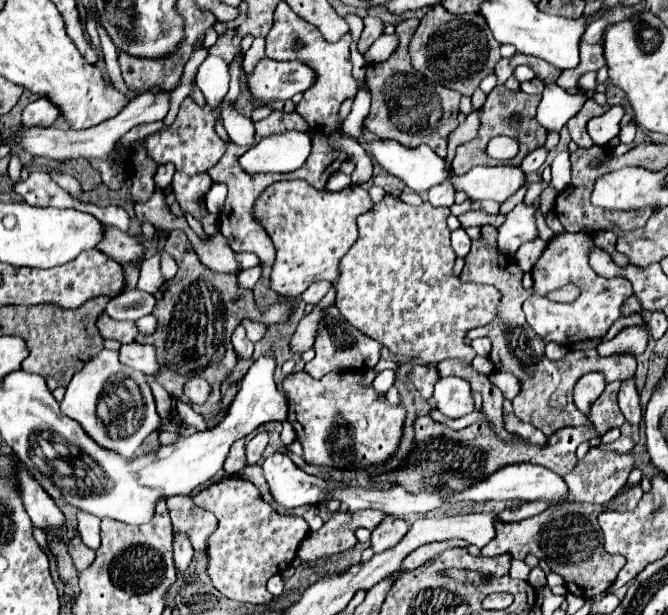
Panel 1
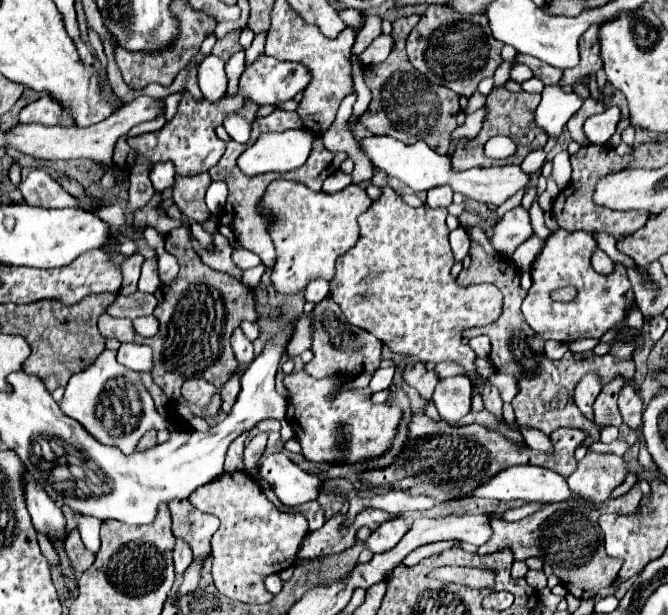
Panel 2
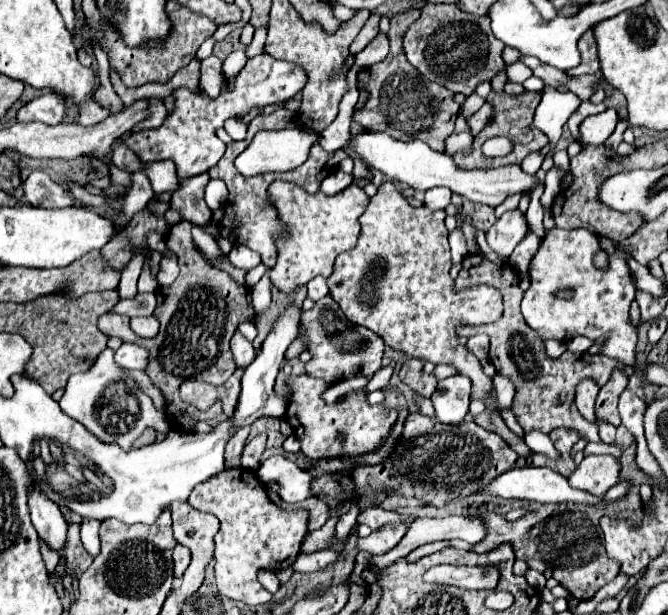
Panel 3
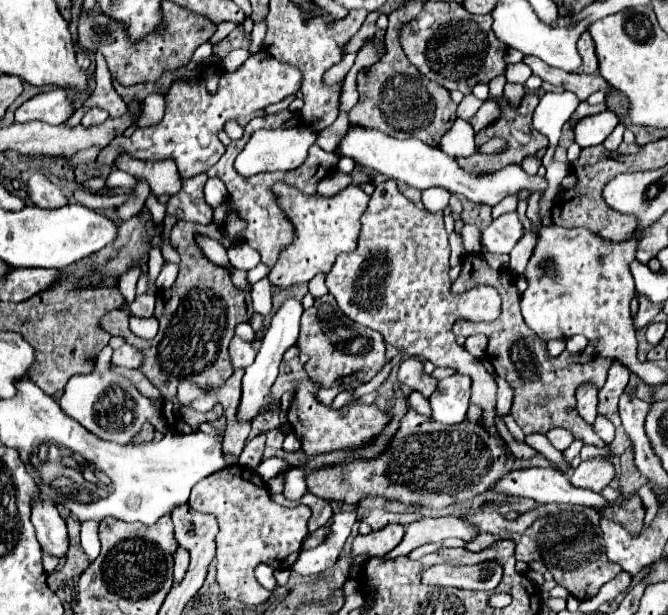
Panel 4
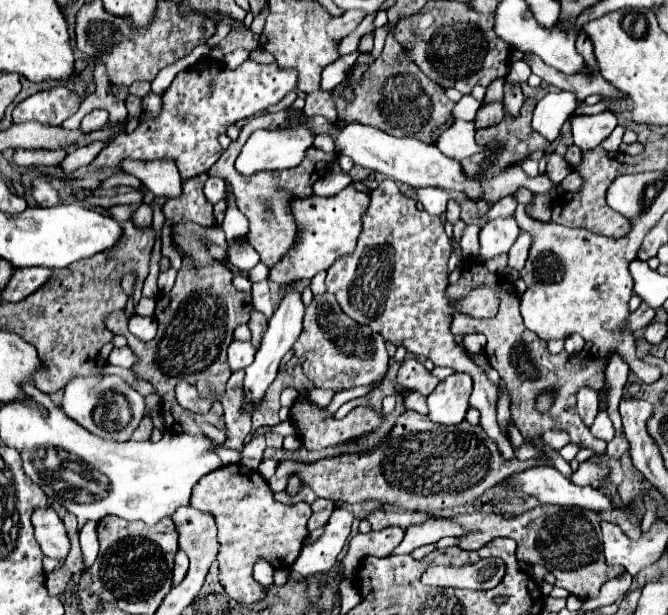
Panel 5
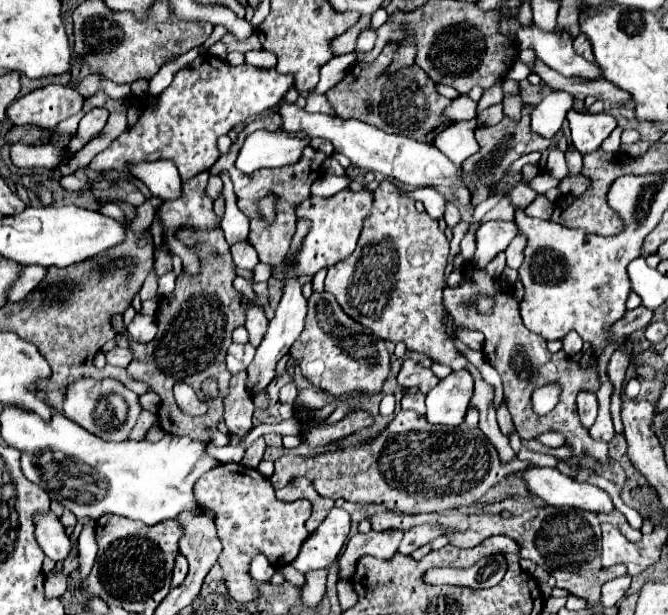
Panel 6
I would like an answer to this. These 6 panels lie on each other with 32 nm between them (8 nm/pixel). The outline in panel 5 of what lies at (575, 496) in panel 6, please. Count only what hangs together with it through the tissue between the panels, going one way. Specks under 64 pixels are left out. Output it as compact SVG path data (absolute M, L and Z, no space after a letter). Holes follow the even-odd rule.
M534 466L508 478L510 486L538 498L542 504L578 506L594 512L612 510L612 500L598 488L578 486L552 466Z

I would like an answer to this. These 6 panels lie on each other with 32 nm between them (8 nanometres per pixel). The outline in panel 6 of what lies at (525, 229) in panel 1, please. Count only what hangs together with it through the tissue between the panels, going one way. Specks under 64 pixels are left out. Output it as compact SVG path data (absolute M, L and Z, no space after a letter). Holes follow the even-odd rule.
M484 222L476 230L476 254L470 264L476 270L484 270L486 264L500 252L506 250L510 240L518 234L514 222Z

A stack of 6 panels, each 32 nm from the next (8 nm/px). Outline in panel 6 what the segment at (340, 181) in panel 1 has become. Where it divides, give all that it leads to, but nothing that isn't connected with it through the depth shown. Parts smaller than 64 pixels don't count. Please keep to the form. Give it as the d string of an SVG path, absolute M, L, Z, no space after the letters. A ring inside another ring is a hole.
M322 174L310 188L312 196L320 196L320 198L330 198L336 192L344 190L348 186L348 178L342 176L332 176L332 174Z

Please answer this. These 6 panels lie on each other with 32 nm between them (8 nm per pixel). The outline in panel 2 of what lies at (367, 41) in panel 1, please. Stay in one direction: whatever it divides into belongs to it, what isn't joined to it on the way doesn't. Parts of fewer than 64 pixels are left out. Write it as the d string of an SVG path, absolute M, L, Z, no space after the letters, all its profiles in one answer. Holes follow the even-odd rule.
M368 16L368 18L366 18L366 24L364 24L362 30L358 32L356 42L354 42L354 46L352 46L352 52L354 52L354 54L364 52L364 50L368 48L368 44L380 34L380 22L382 22L380 16Z

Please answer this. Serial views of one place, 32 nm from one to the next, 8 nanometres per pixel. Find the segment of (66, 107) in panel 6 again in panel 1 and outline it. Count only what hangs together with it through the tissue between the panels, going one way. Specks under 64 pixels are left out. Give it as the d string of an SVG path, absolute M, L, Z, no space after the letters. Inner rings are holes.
M46 96L38 98L36 102L28 104L21 115L24 126L52 126L60 116L60 108L52 104Z

